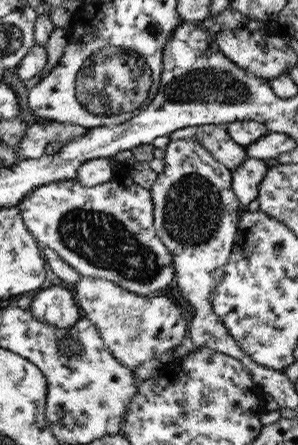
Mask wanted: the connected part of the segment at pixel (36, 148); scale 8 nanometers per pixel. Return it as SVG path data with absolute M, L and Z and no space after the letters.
M40 120L28 127L22 143L16 146L19 159L38 159L45 154L48 143L62 142L64 145L86 135L87 131L88 128L80 125Z

